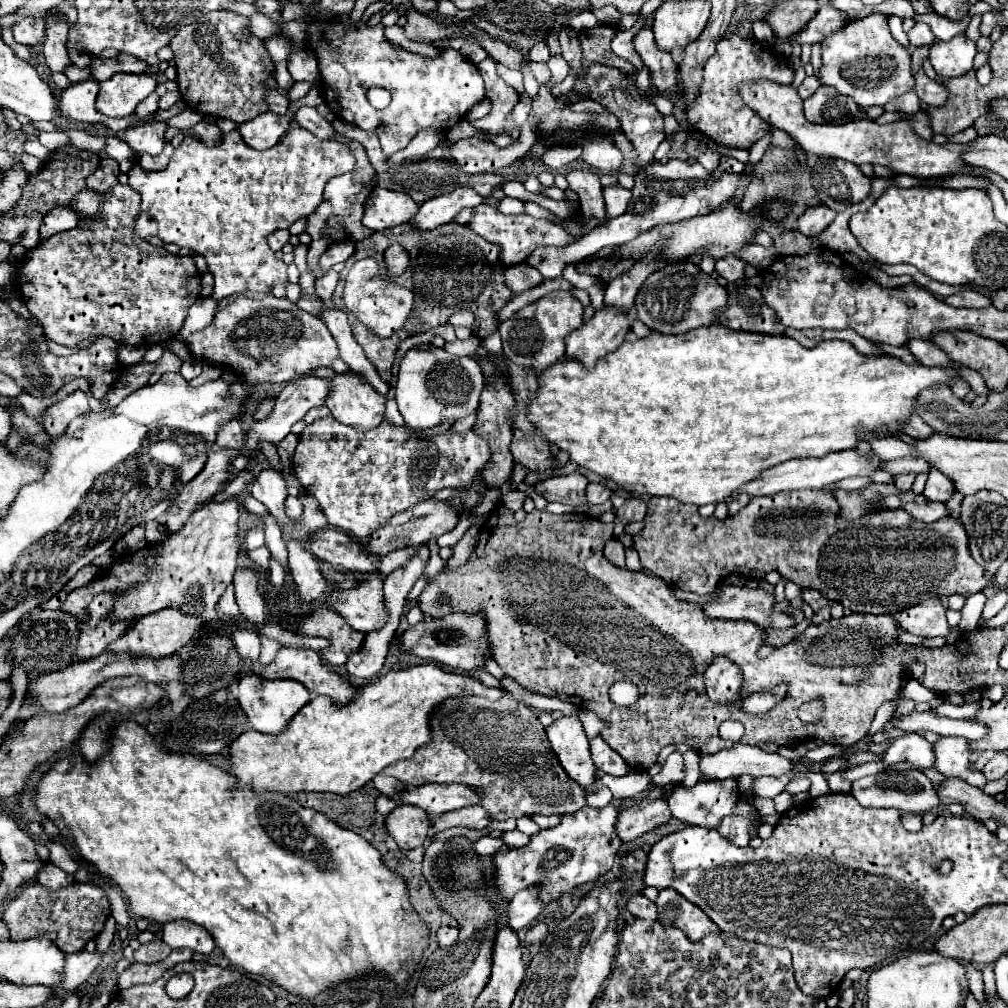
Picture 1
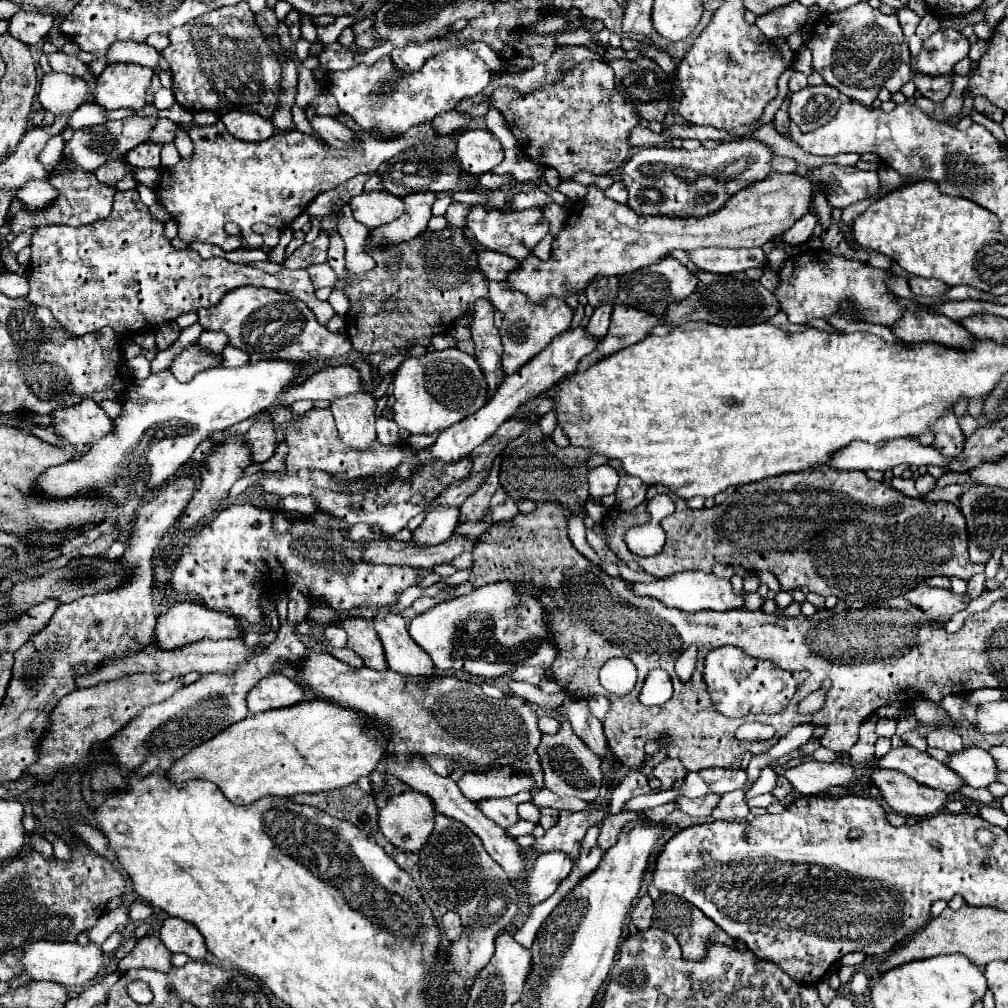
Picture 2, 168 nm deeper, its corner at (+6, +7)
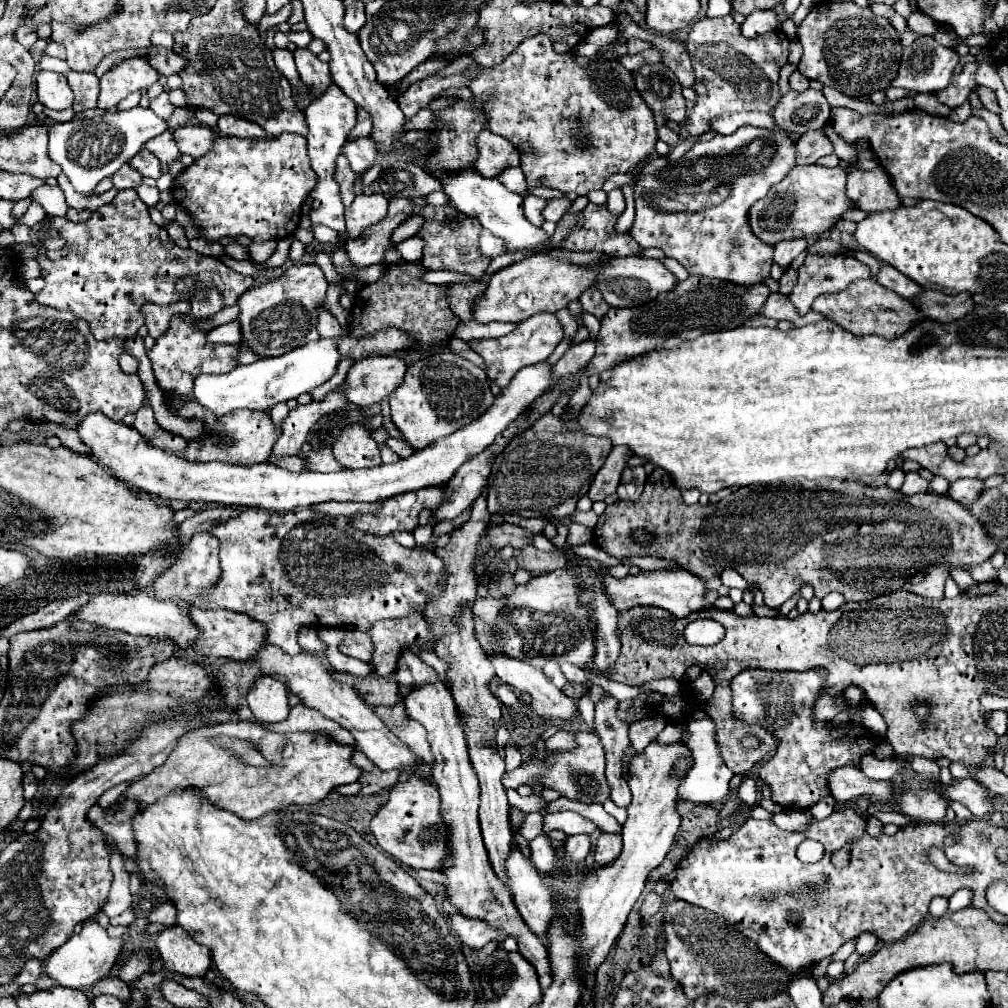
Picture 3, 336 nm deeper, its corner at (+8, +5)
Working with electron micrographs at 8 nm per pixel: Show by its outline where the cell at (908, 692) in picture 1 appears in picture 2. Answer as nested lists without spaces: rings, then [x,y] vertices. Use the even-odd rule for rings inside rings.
[[[948,694],[940,700],[942,708],[948,712],[948,716],[954,720],[954,722],[962,722],[962,706],[966,704],[966,700],[962,696],[954,696],[954,694]]]

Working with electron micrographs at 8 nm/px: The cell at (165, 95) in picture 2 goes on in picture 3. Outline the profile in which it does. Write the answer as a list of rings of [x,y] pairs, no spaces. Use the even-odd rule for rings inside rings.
[[[140,106],[94,118],[76,116],[70,122],[50,126],[48,154],[56,164],[60,164],[62,172],[70,178],[76,192],[92,194],[102,178],[112,176],[122,164],[128,164],[150,138],[162,134],[164,130],[168,130],[166,120],[158,118],[150,108]]]

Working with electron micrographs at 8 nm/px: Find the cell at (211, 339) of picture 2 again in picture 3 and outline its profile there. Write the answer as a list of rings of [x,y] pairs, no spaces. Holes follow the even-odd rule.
[[[230,322],[230,324],[224,324],[224,326],[216,326],[208,332],[208,340],[210,342],[222,342],[222,344],[234,344],[242,338],[242,332],[240,332],[240,324],[238,322]]]

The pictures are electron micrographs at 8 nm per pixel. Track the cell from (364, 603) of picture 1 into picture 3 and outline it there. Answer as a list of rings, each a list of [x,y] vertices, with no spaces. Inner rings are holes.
[[[406,650],[398,660],[398,674],[394,674],[398,684],[412,686],[414,690],[404,698],[406,712],[412,720],[418,720],[426,732],[428,742],[434,754],[432,778],[440,790],[442,798],[442,818],[450,832],[450,858],[446,860],[446,868],[442,870],[448,878],[446,898],[460,910],[462,916],[468,918],[484,918],[492,928],[502,928],[516,938],[520,944],[520,954],[536,968],[540,978],[540,988],[546,990],[552,984],[552,966],[548,958],[546,946],[526,928],[522,916],[514,908],[514,900],[504,886],[502,880],[490,868],[490,860],[486,856],[486,848],[480,834],[478,824],[478,778],[468,760],[468,746],[464,738],[464,730],[460,726],[460,718],[456,714],[456,704],[450,694],[446,682],[442,682],[434,670],[424,664],[416,654]]]

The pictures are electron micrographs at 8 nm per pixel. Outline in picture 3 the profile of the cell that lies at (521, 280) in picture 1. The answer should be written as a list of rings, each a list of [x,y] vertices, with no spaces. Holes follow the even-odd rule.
[[[424,206],[420,210],[420,216],[424,216],[422,228],[414,236],[422,238],[424,244],[424,268],[426,270],[454,270],[460,274],[470,274],[474,278],[482,278],[488,268],[488,258],[480,254],[478,250],[478,232],[470,232],[472,228],[480,228],[478,220],[468,220],[468,216],[462,218],[462,228],[458,232],[450,232],[448,228],[442,228],[442,220],[446,216],[460,216],[460,212],[452,206]]]

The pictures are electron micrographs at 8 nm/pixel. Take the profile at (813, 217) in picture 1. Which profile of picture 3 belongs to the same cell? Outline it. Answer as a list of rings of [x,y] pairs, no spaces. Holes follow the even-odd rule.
[[[786,240],[786,242],[780,242],[778,246],[774,246],[774,264],[778,264],[782,270],[790,268],[792,260],[804,252],[808,246],[806,240]]]

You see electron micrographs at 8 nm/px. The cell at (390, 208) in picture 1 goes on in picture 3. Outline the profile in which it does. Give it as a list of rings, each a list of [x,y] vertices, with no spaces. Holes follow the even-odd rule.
[[[358,194],[354,202],[344,208],[344,218],[346,218],[346,228],[350,238],[360,236],[366,228],[378,224],[388,212],[388,200],[382,194]]]

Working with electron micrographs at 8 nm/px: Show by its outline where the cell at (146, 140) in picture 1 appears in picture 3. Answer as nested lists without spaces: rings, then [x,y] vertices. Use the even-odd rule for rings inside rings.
[[[190,124],[174,130],[174,140],[178,142],[178,150],[182,154],[190,154],[192,158],[202,158],[214,144],[216,132],[208,126]]]

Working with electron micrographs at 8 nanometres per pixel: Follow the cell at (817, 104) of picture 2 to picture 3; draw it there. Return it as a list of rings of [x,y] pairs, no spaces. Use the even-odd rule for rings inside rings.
[[[818,90],[786,92],[772,112],[776,124],[788,132],[804,134],[808,130],[822,128],[830,118],[830,104]]]

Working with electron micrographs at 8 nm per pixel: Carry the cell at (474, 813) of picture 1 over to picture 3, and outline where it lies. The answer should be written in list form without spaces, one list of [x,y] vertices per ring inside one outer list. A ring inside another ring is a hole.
[[[532,812],[532,814],[526,816],[526,820],[524,820],[522,828],[520,828],[520,834],[524,836],[524,840],[532,840],[532,838],[536,838],[536,836],[542,834],[542,828],[544,828],[542,814]]]

